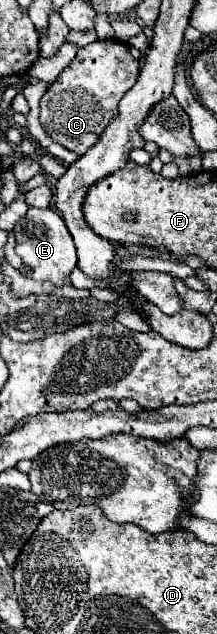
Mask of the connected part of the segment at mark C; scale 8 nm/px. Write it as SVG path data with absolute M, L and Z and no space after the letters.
M96 40L78 50L76 58L58 74L40 100L40 122L46 134L64 148L86 154L118 114L118 102L136 84L140 62L132 58L126 42Z

